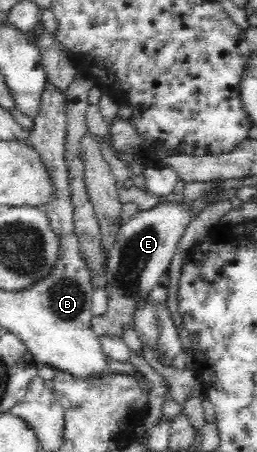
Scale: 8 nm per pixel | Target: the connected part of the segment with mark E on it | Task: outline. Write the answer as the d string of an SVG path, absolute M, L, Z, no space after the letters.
M178 199L157 204L148 210L139 210L121 226L114 247L108 252L105 294L107 306L101 316L94 316L91 326L98 336L121 337L125 329L135 330L135 316L144 309L153 287L160 284L160 276L171 264L177 242L190 225L191 202Z

